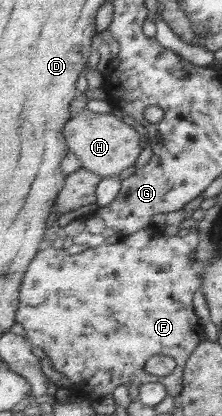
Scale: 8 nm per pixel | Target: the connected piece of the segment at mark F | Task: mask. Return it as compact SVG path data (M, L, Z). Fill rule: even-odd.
M151 226L142 229L141 231L124 235L119 241L114 244L101 244L87 248L79 254L69 255L64 251L64 247L54 249L51 245L42 246L40 252L35 259L30 263L30 268L27 270L26 276L22 281L20 291L20 306L16 313L16 322L21 324L25 333L26 339L39 347L45 352L54 369L65 375L71 382L68 394L75 394L83 399L103 400L107 396L111 396L113 389L123 384L126 387L138 387L138 389L149 382L163 382L168 389L169 396L179 396L184 391L184 369L186 363L190 359L190 355L198 348L198 345L205 340L205 325L206 323L197 317L195 307L193 307L193 295L200 291L203 285L205 275L205 264L195 258L191 259L191 253L198 249L200 237L197 231L190 231L186 236L179 237L177 234L165 235L161 228ZM153 355L168 355L176 360L176 367L170 373L163 377L151 375L145 371L145 363L149 361L149 357Z

